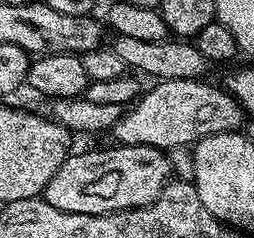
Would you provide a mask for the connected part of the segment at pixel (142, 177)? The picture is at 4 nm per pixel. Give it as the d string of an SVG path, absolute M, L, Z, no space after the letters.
M111 145L112 147L104 147L101 151L84 151L81 155L76 153L69 154L66 161L62 161L62 169L58 169L58 173L54 173L54 177L50 177L50 181L46 185L42 198L50 205L54 205L54 209L62 209L66 213L86 213L87 215L109 215L115 211L125 211L126 209L134 209L135 207L145 207L150 205L160 194L164 186L173 178L172 167L168 164L169 157L163 150L152 148L150 145Z

